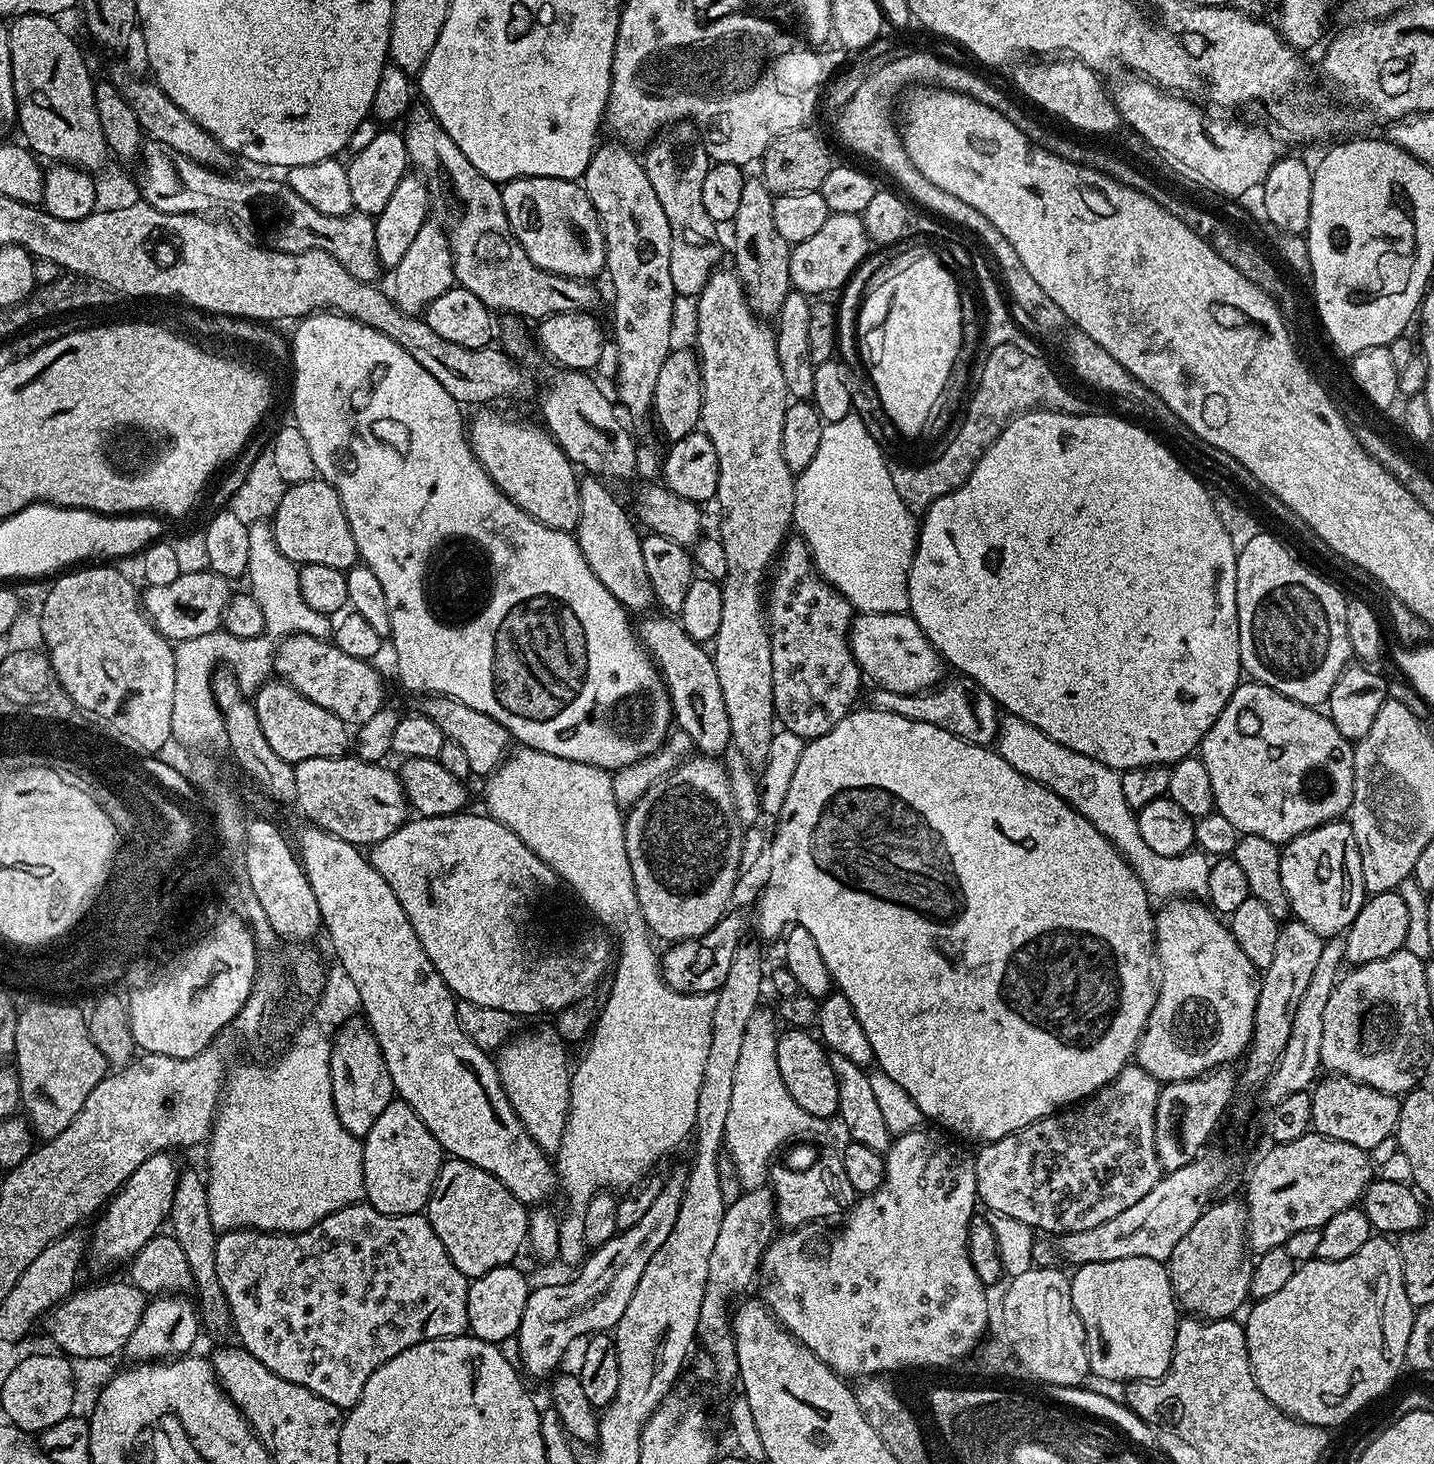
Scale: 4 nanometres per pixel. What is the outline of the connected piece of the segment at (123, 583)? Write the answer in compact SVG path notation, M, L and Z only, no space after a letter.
M80 566L77 567L75 570L68 570L65 571L63 574L57 575L55 579L56 580L52 584L52 589L49 590L48 593L44 596L44 605L40 608L40 636L42 639L44 639L44 644L46 647L46 655L48 657L48 660L52 667L52 673L55 675L58 675L59 682L62 686L66 686L67 694L70 696L70 698L73 700L74 703L77 704L81 708L83 712L88 713L92 717L96 717L98 720L100 720L102 723L105 723L106 726L112 727L114 730L118 730L120 734L123 734L125 738L130 738L130 741L135 741L136 745L139 747L140 752L144 754L156 754L159 750L160 746L165 745L166 740L172 738L172 732L171 732L171 719L173 717L173 691L174 691L174 674L175 674L175 668L174 668L174 660L175 660L175 650L174 650L174 644L173 641L168 640L164 635L155 628L155 626L152 625L152 621L149 620L147 612L144 611L142 607L142 596L141 593L138 591L136 592L136 588L134 585L131 584L130 581L127 580L126 577L123 576L122 573L119 572L116 568L84 568L88 566Z

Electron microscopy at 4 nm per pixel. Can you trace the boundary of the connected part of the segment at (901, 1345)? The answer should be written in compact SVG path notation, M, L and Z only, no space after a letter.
M901 1132L888 1146L884 1156L884 1182L874 1190L871 1196L860 1196L847 1213L848 1225L841 1230L840 1236L827 1236L823 1227L806 1224L785 1231L785 1236L777 1235L768 1245L760 1262L758 1271L759 1299L772 1312L777 1322L787 1330L798 1342L802 1342L837 1376L849 1378L865 1378L876 1374L876 1368L896 1368L896 1364L945 1364L952 1356L964 1355L972 1344L977 1344L976 1336L990 1327L988 1320L989 1289L974 1274L974 1262L970 1262L968 1249L968 1227L978 1208L976 1195L976 1161L973 1153L959 1148L955 1139L936 1132Z

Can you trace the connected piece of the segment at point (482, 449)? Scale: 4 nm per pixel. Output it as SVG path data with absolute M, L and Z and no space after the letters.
M480 410L476 417L471 417L470 427L466 435L471 443L472 452L478 462L490 474L490 478L499 486L500 492L506 494L526 514L530 514L538 522L550 526L554 530L575 533L580 517L580 480L567 454L561 450L539 423L527 424L524 420L515 420L512 416L503 416L500 412Z

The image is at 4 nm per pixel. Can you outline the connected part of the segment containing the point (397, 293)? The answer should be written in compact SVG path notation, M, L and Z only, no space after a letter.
M429 222L422 226L422 230L418 230L414 243L407 248L402 262L398 262L391 276L391 298L407 314L423 313L432 305L434 298L453 288L456 275L452 269L452 251L448 245L448 236L439 223Z

